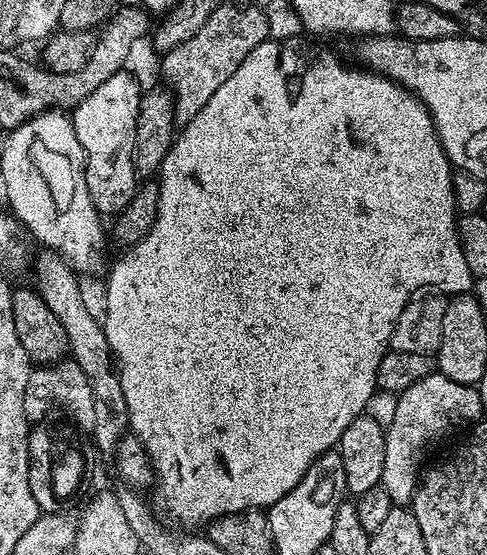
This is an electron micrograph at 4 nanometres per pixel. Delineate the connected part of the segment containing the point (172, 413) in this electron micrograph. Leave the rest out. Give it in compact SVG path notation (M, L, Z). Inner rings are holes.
M294 36L288 37L287 40L274 39L267 38L264 42L260 42L260 46L256 46L256 50L252 50L252 54L248 54L248 58L240 62L240 66L236 66L232 78L228 78L228 82L224 82L224 86L220 86L220 90L216 90L212 98L208 98L208 106L204 106L204 110L200 110L196 118L181 125L161 168L156 173L158 182L156 222L152 222L144 239L123 251L126 253L111 266L110 277L106 280L104 327L108 346L117 360L116 371L120 386L124 390L124 402L128 402L129 431L140 438L150 459L150 465L154 467L158 500L162 503L163 510L178 523L175 524L178 526L186 526L182 524L206 526L224 512L243 512L245 508L266 510L271 504L284 498L284 494L288 494L288 490L292 490L292 486L296 486L300 478L304 478L308 466L317 458L318 453L331 451L344 434L344 430L348 430L348 425L357 416L365 413L368 398L372 398L372 394L378 388L378 367L388 351L390 335L396 318L400 318L404 306L409 304L415 295L415 292L410 289L410 280L434 280L434 272L470 272L468 262L458 264L460 250L458 217L460 213L454 205L454 172L446 151L442 149L438 131L434 129L434 120L430 117L430 111L395 80L390 80L378 72L369 71L361 66L349 68L348 65L341 64L330 48L321 48L320 45L313 44L310 40L297 40Z

